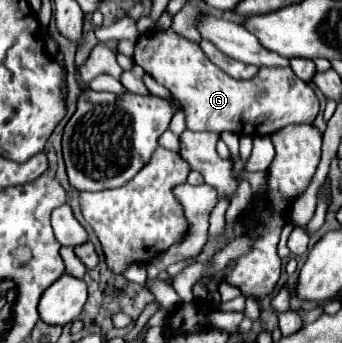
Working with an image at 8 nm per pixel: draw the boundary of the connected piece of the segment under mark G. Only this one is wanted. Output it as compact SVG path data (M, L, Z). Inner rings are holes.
M171 29L141 35L135 47L135 63L157 83L165 85L185 111L185 123L193 131L233 131L245 135L271 135L291 123L313 123L319 113L315 91L293 77L289 67L261 67L249 81L237 81L217 69L197 43L175 35Z

